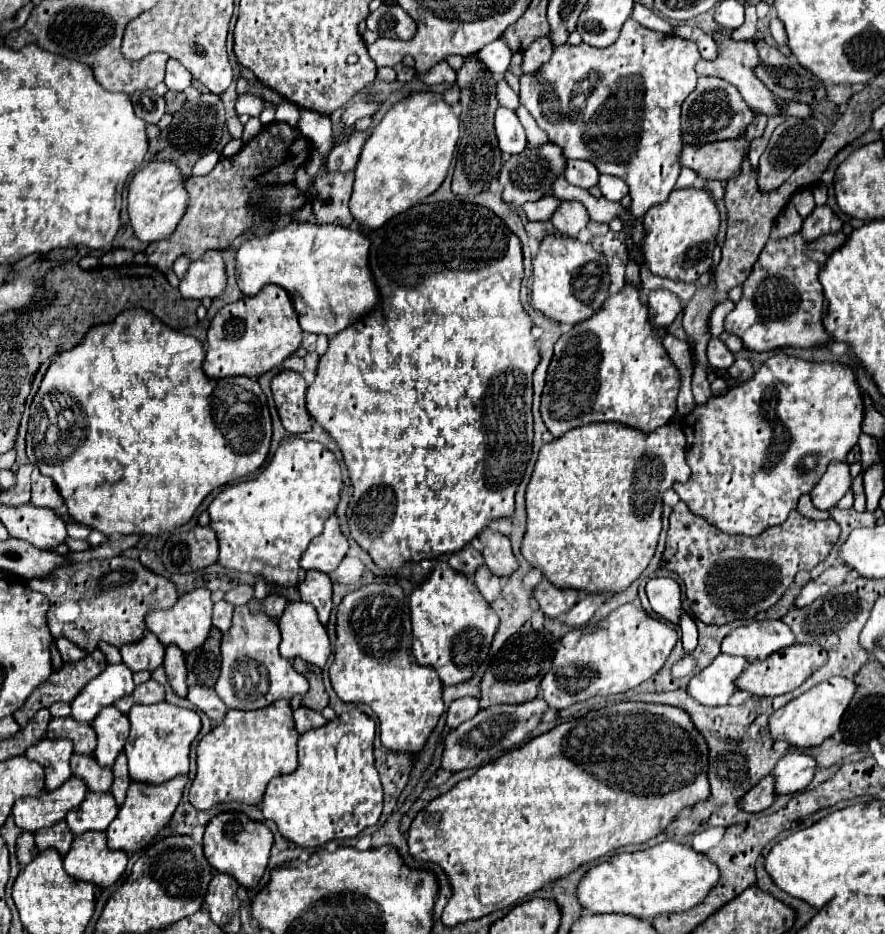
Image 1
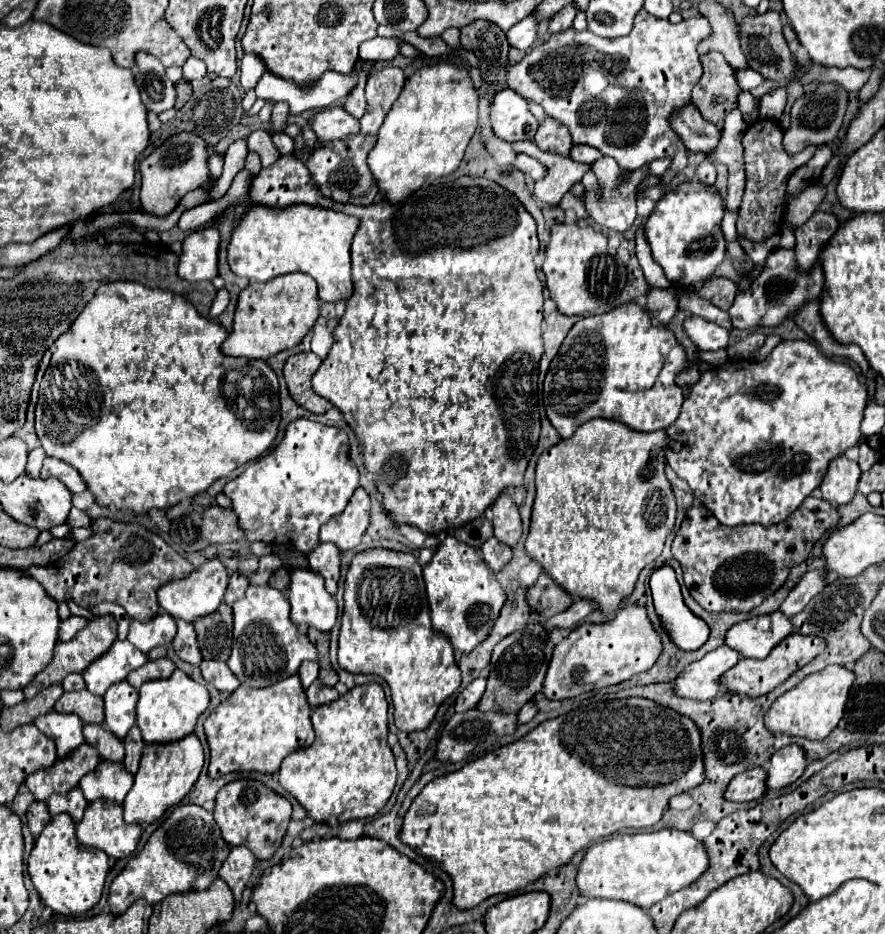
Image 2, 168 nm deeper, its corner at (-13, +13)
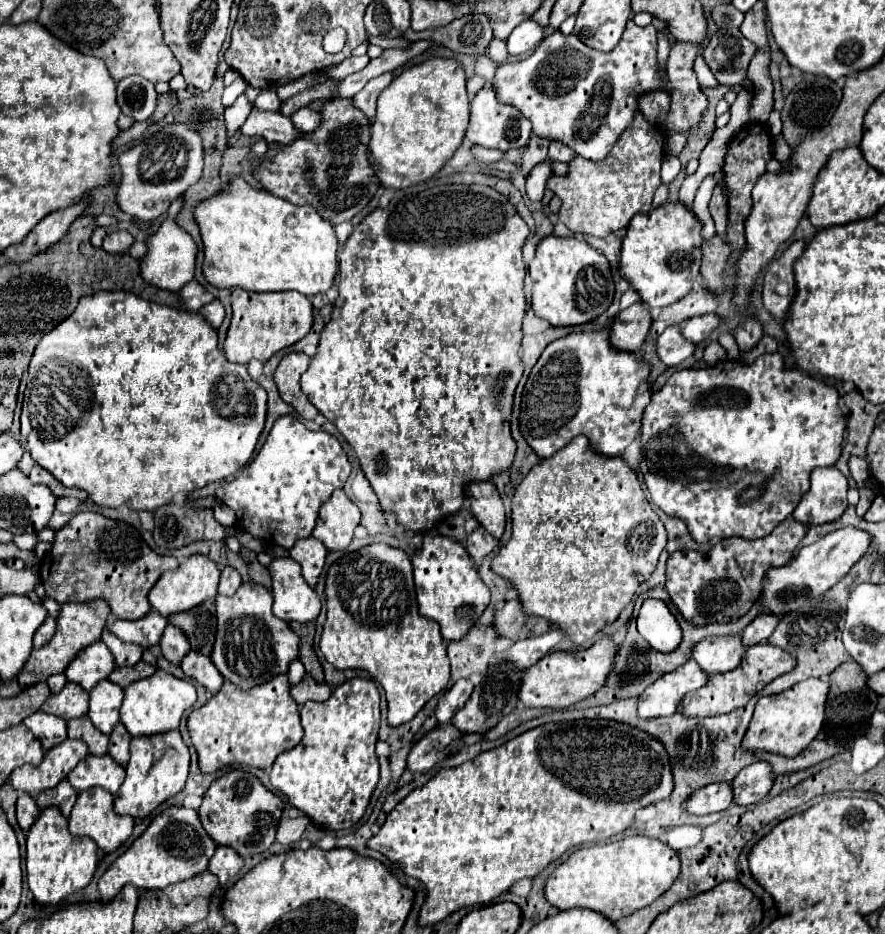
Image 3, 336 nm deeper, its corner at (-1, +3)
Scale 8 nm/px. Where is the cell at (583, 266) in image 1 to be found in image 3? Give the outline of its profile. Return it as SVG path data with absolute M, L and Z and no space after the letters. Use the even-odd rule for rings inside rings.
M548 235L536 247L536 257L528 265L532 279L532 309L552 327L578 327L602 315L614 299L614 281L604 255L576 237Z

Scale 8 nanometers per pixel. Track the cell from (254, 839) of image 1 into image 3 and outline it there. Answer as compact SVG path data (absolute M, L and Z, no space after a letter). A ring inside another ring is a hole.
M234 769L212 781L208 791L204 793L198 815L206 833L212 835L218 845L234 847L242 857L252 857L268 851L268 847L274 843L282 807L282 799L276 793L268 791L258 781L258 777L248 771Z

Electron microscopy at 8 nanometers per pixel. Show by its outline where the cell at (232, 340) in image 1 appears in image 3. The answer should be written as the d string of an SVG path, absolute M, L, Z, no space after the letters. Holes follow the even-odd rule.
M232 291L232 323L224 341L224 353L232 363L246 365L250 359L266 363L274 353L300 341L310 329L314 307L298 291L280 291L272 295L252 295L252 291Z

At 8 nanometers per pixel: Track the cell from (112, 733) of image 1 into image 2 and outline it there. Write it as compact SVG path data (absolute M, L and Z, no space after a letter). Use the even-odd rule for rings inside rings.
M128 683L112 685L104 695L106 705L106 727L120 739L128 735L132 725L136 725L136 701L138 691Z

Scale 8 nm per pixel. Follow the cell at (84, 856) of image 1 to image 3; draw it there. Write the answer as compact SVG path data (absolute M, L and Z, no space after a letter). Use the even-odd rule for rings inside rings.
M92 787L92 791L82 791L78 793L78 801L70 813L70 831L72 835L86 835L96 841L96 845L104 851L110 853L118 849L130 835L134 827L134 819L128 815L116 815L114 813L114 797L104 791L102 787Z

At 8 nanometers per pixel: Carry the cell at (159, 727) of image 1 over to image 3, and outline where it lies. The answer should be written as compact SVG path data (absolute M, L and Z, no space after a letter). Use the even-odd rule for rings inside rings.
M156 669L154 675L134 681L124 689L124 701L120 707L120 721L132 735L150 735L178 729L180 717L196 701L196 687L190 681L178 679L164 669Z

